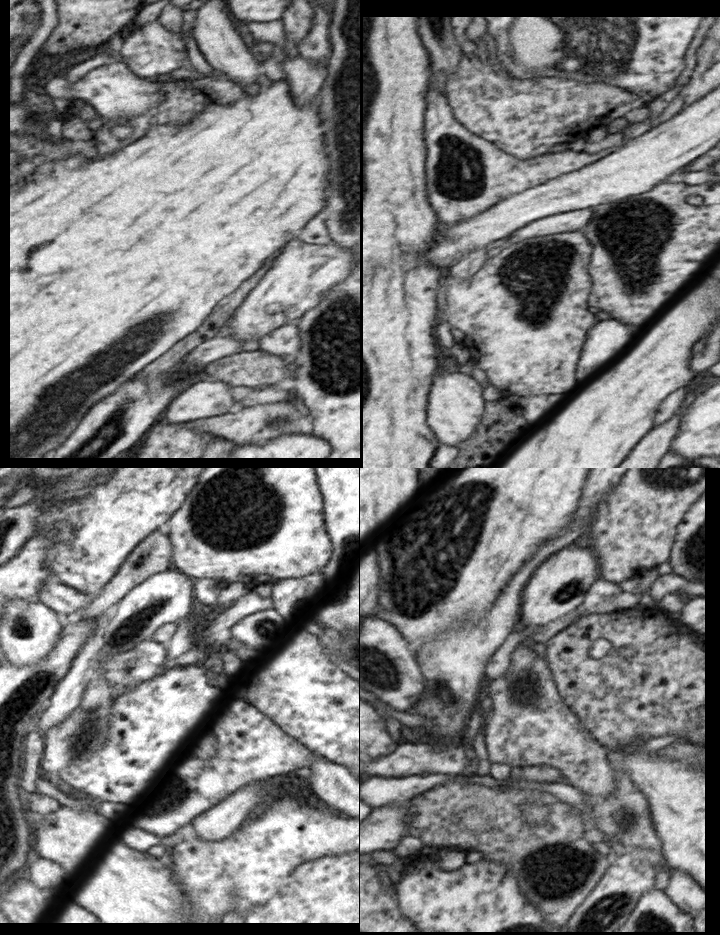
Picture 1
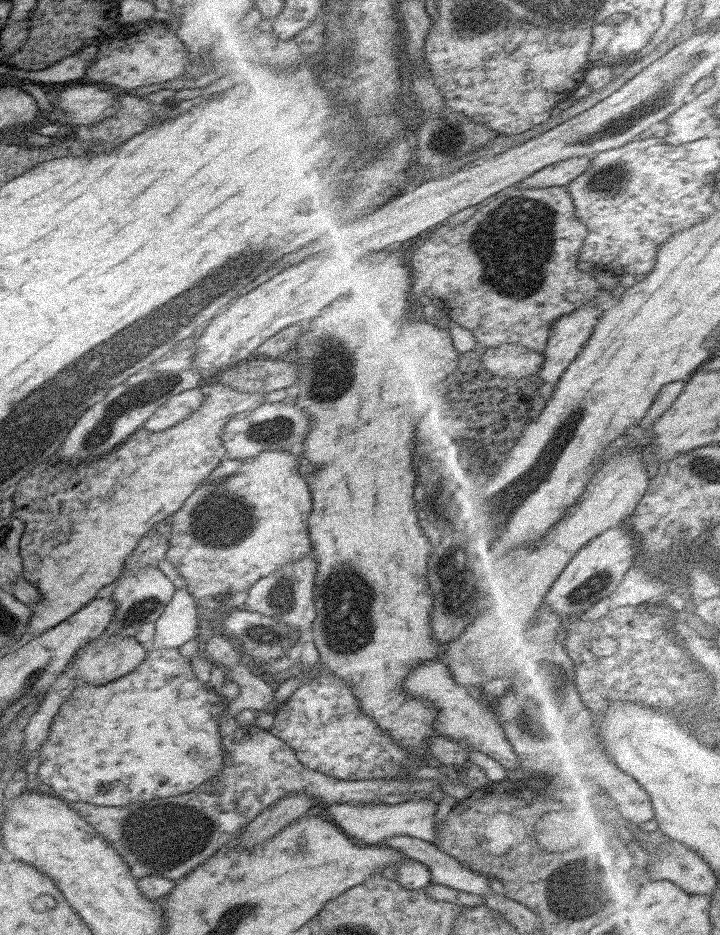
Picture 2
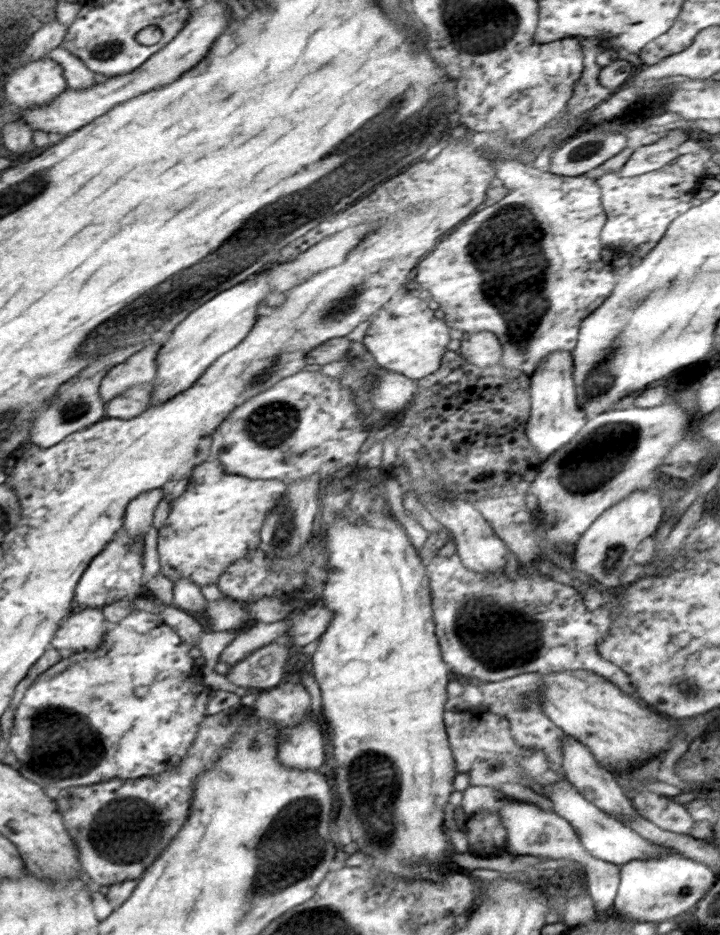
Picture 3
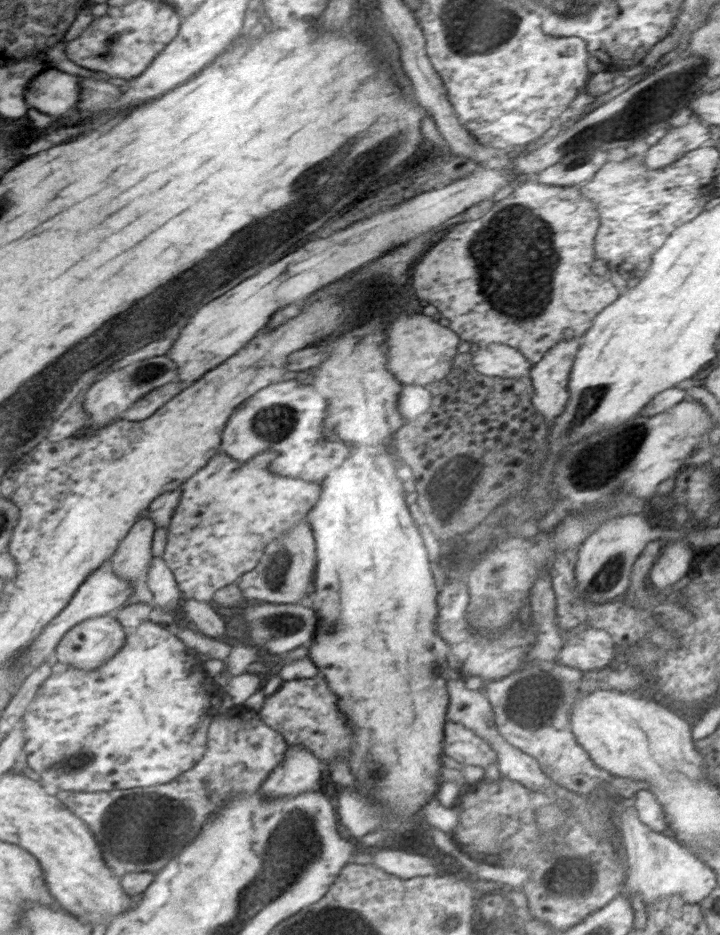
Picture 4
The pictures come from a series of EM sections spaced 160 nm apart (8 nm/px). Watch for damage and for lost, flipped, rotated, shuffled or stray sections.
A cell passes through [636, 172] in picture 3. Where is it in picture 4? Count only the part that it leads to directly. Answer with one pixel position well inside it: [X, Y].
[680, 141]

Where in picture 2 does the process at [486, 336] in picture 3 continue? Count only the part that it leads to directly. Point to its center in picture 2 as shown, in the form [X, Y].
[508, 360]

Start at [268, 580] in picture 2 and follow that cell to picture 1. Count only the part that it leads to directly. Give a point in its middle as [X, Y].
[309, 698]

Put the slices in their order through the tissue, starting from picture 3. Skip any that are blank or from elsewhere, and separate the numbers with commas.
3, 4, 2, 1

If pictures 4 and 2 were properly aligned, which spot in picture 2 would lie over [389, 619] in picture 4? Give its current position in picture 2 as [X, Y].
[393, 629]

